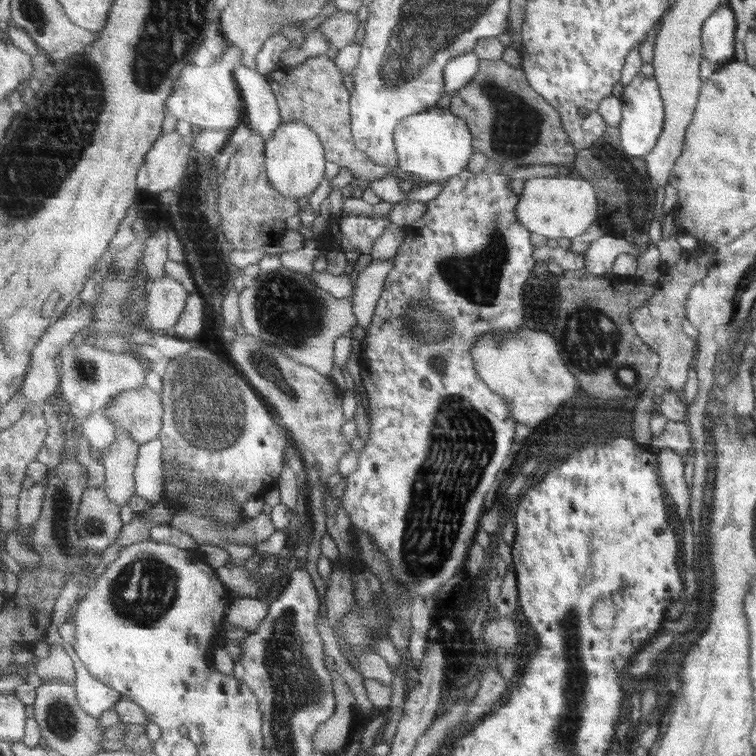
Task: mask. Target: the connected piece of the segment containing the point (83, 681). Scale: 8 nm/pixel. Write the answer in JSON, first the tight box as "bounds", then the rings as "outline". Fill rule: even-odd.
{"bounds":[45,624,123,718],"outline":[[[55,624],[50,626],[45,641],[51,645],[60,643],[66,652],[74,657],[77,666],[76,686],[79,690],[79,699],[81,705],[86,712],[92,713],[95,717],[100,718],[105,712],[114,709],[118,701],[123,697],[123,694],[108,686],[108,683],[102,682],[94,676],[94,673],[88,668],[88,665],[82,660],[82,657],[77,653],[74,645],[68,644],[60,633],[60,628]]]}

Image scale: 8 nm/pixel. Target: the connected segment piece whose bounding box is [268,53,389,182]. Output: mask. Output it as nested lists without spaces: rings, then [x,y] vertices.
[[[326,53],[321,56],[308,57],[307,61],[298,67],[278,67],[268,75],[268,78],[274,87],[276,98],[278,98],[283,121],[304,121],[309,124],[321,136],[327,149],[327,159],[341,167],[349,168],[356,178],[360,178],[364,182],[382,180],[388,176],[389,167],[376,164],[371,156],[368,156],[368,153],[357,145],[351,108],[353,94],[346,88],[344,76],[339,64]]]

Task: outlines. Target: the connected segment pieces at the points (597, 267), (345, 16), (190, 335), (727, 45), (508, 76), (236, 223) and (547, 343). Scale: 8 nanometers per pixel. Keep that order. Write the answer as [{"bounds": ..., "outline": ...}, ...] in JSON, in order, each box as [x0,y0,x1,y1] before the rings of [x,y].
[{"bounds":[585,235,636,276],"outline":[[[604,235],[591,242],[585,250],[585,268],[588,272],[600,276],[610,273],[615,259],[623,253],[636,255],[636,248],[626,239],[616,238],[612,235]]]},{"bounds":[318,11,360,50],"outline":[[[338,11],[318,27],[332,41],[332,47],[342,50],[356,42],[360,18],[354,13]]]},{"bounds":[176,289,206,343],"outline":[[[196,289],[189,293],[189,301],[176,328],[176,334],[197,343],[199,334],[202,334],[202,330],[206,326],[204,318],[206,318],[206,302]]]},{"bounds":[701,5,738,70],"outline":[[[720,5],[705,21],[701,29],[702,57],[714,70],[735,60],[734,44],[738,22],[734,11]]]},{"bounds":[451,59,578,174],"outline":[[[480,59],[480,72],[466,87],[452,98],[451,108],[458,117],[467,120],[475,135],[475,152],[482,152],[487,158],[503,166],[502,174],[510,174],[518,168],[534,164],[572,164],[578,162],[577,152],[561,125],[560,114],[529,84],[523,69],[516,68],[503,59]]]},{"bounds":[219,131,300,250],"outline":[[[252,131],[246,143],[231,158],[225,180],[219,187],[219,211],[222,213],[223,232],[236,250],[263,250],[264,246],[279,244],[287,231],[286,220],[298,216],[300,212],[298,199],[283,195],[272,184],[267,167],[267,140],[258,131]]]},{"bounds":[473,328,580,430],"outline":[[[519,328],[502,340],[493,332],[486,332],[473,348],[473,357],[480,378],[488,388],[512,404],[512,416],[516,416],[518,424],[525,424],[532,430],[580,389],[576,377],[563,363],[556,340],[546,332]]]}]

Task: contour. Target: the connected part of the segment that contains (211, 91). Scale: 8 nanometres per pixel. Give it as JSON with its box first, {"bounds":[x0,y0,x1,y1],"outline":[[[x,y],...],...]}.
{"bounds":[168,50,245,129],"outline":[[[234,50],[216,60],[208,67],[194,63],[184,68],[182,76],[176,83],[175,91],[168,100],[168,108],[179,121],[188,121],[201,129],[234,129],[245,122],[245,112],[240,107],[242,94],[236,87],[235,71],[241,65],[240,50]]]}

